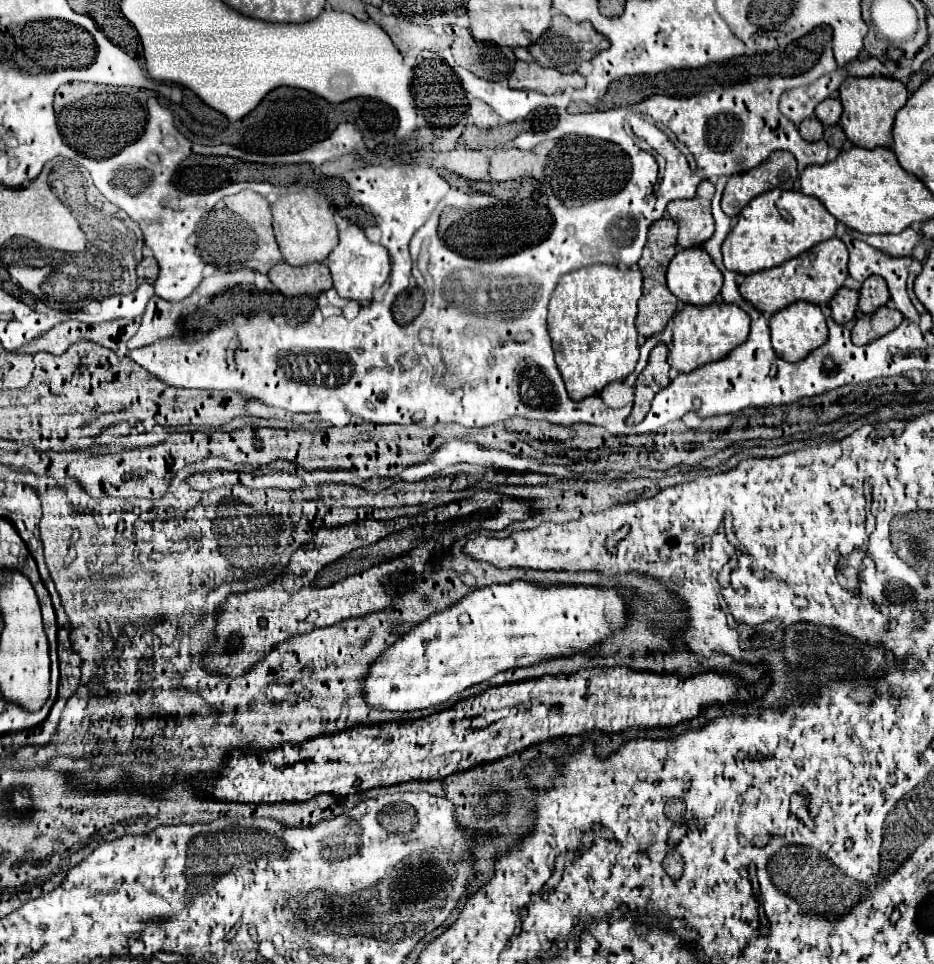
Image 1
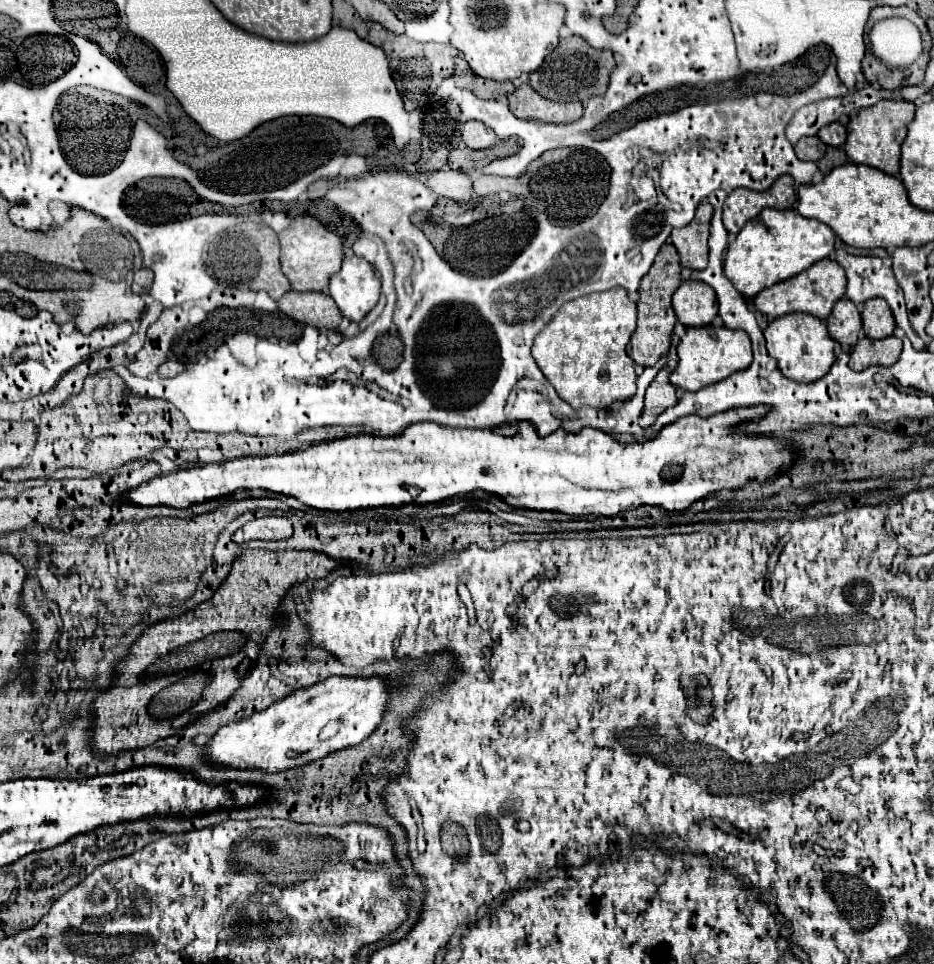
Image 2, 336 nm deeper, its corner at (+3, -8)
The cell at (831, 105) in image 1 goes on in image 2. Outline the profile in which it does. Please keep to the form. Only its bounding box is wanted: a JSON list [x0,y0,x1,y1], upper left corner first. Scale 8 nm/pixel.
[819,122,847,148]

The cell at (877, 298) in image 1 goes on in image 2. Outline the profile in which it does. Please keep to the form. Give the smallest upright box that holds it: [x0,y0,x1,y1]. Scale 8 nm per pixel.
[863,298,895,340]

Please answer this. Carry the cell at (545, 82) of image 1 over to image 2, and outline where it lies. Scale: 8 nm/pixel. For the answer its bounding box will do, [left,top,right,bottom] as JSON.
[509,84,581,122]

